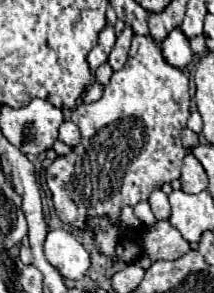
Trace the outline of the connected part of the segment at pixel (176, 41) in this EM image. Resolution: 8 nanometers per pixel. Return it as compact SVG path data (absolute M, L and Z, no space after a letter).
M174 29L164 41L162 41L162 55L166 63L170 63L176 69L184 69L192 61L190 41L180 29Z

